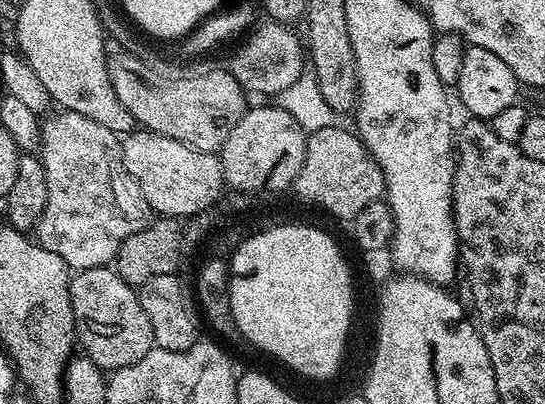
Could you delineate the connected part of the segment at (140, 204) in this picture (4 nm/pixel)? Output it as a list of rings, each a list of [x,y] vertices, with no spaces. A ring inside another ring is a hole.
[[[63,109],[57,112],[57,115],[49,114],[49,119],[45,118],[40,124],[38,154],[46,169],[46,209],[42,209],[42,217],[36,222],[34,239],[41,247],[50,249],[50,253],[58,253],[73,272],[106,267],[115,260],[126,237],[138,233],[138,229],[146,229],[154,212],[146,197],[142,197],[138,181],[126,173],[120,156],[121,136],[106,129],[106,125],[98,125],[98,121],[90,121],[90,117],[82,117],[82,113]]]

